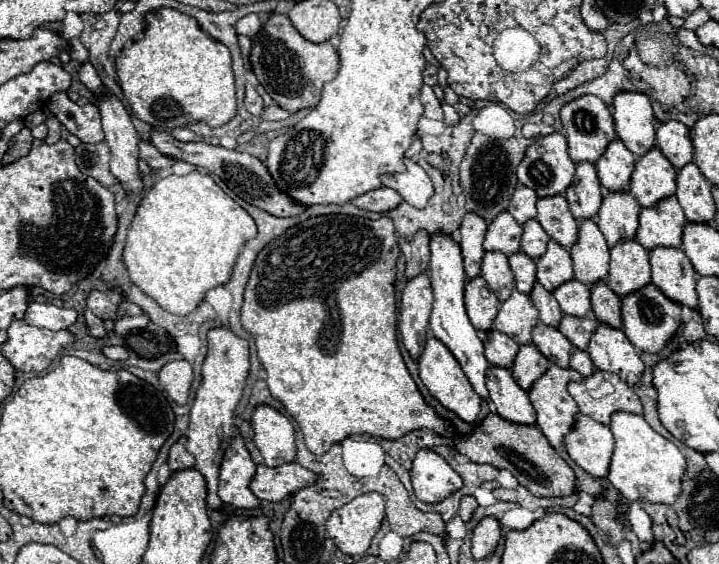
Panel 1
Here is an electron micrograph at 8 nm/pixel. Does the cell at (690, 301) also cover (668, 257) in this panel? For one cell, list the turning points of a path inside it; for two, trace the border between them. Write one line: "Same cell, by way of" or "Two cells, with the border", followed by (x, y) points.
Same cell, by way of (672, 287)

